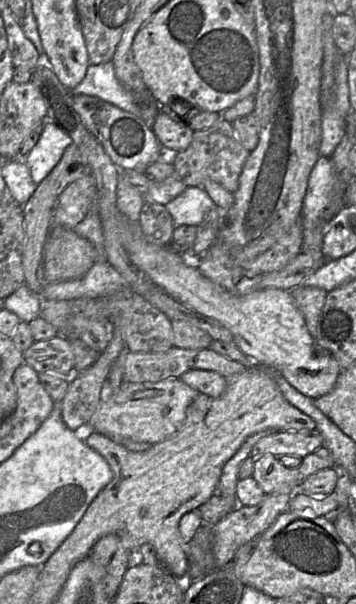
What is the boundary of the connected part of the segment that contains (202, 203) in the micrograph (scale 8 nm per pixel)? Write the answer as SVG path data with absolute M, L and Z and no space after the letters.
M201 186L187 187L180 195L165 205L175 226L199 226L208 212L215 207L214 201Z

